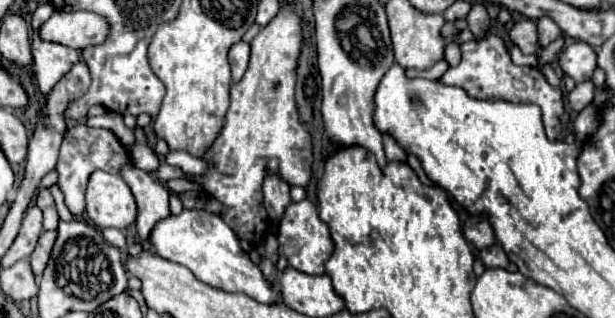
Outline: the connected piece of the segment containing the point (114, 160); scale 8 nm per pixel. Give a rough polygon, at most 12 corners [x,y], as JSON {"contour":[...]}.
{"contour":[[67,129],[59,187],[73,217],[85,211],[95,169],[119,173],[131,157],[107,129]]}

